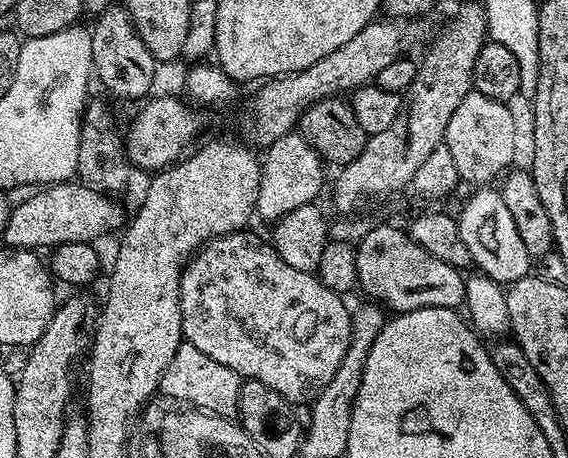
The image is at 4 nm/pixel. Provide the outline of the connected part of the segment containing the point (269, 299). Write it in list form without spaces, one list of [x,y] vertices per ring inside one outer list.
[[[246,229],[236,230],[233,234],[226,234],[220,238],[212,238],[210,242],[204,245],[203,249],[183,267],[181,284],[179,285],[179,299],[181,300],[181,324],[183,325],[183,337],[193,348],[201,348],[205,356],[217,360],[217,364],[225,364],[225,368],[233,368],[240,379],[246,380],[252,378],[269,388],[273,392],[281,392],[285,401],[298,404],[310,404],[315,401],[320,392],[333,380],[337,372],[337,367],[341,364],[341,359],[345,357],[345,348],[349,348],[349,336],[351,335],[351,316],[352,311],[347,310],[344,295],[333,292],[325,288],[325,284],[312,272],[301,272],[301,268],[293,268],[290,264],[285,264],[281,260],[279,253],[274,250],[272,243],[263,238],[258,238],[255,234],[247,234]]]

